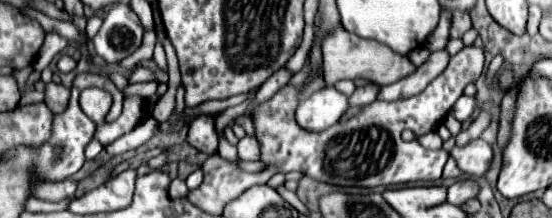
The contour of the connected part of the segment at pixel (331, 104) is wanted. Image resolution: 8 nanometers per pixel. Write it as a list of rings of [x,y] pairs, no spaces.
[[[333,86],[315,92],[311,98],[303,100],[295,112],[297,124],[307,132],[323,132],[339,122],[347,110],[347,98]]]

